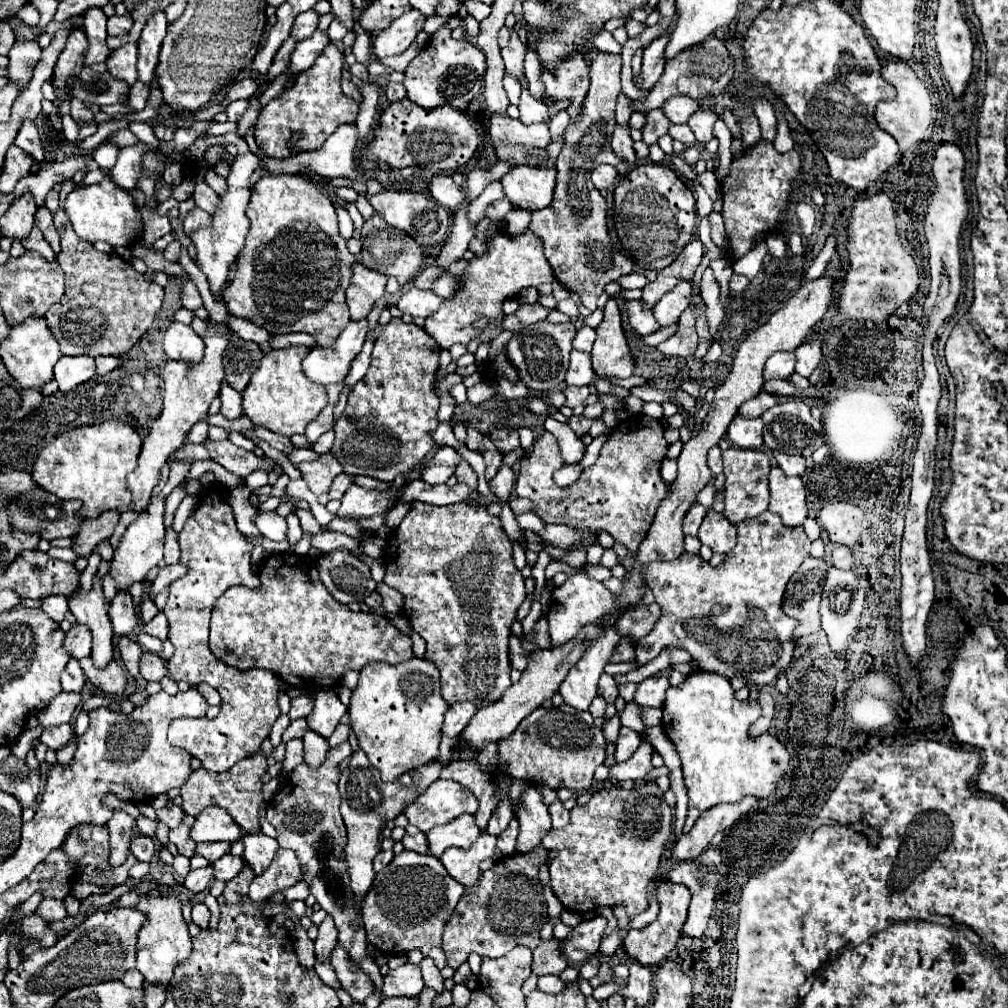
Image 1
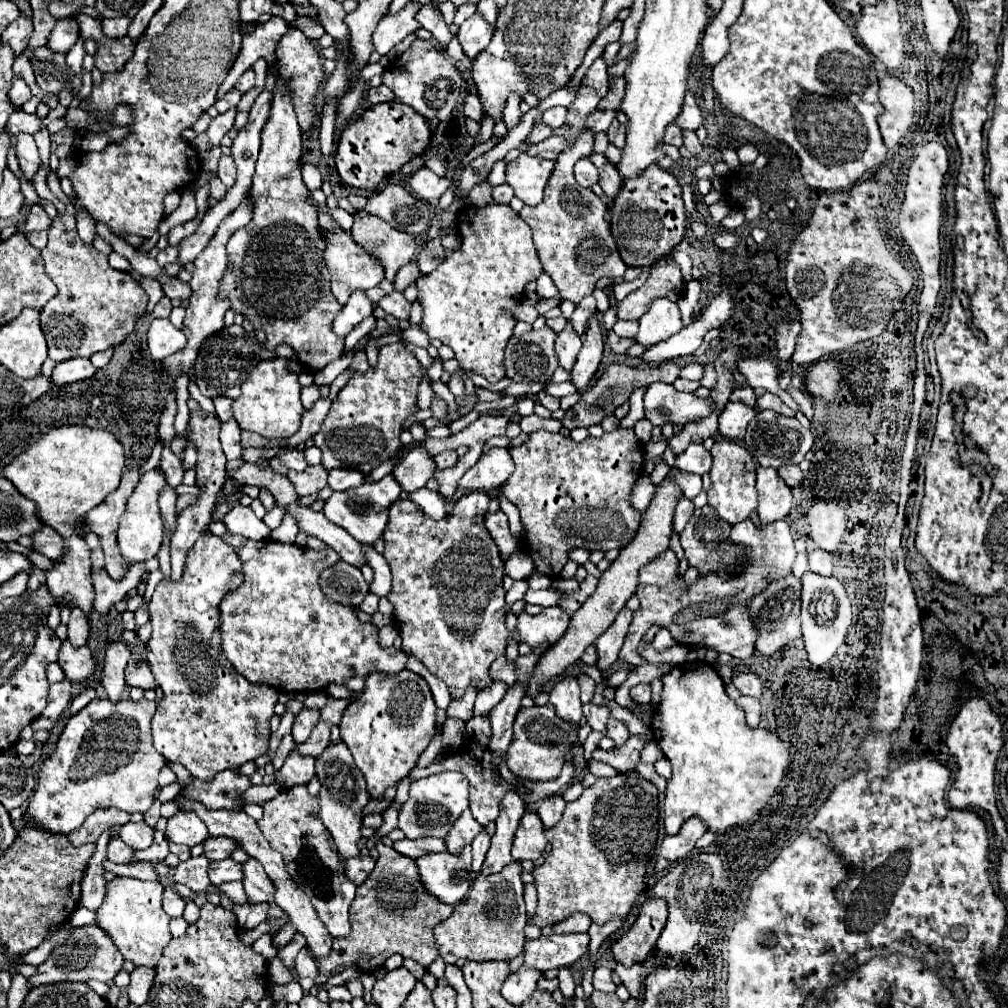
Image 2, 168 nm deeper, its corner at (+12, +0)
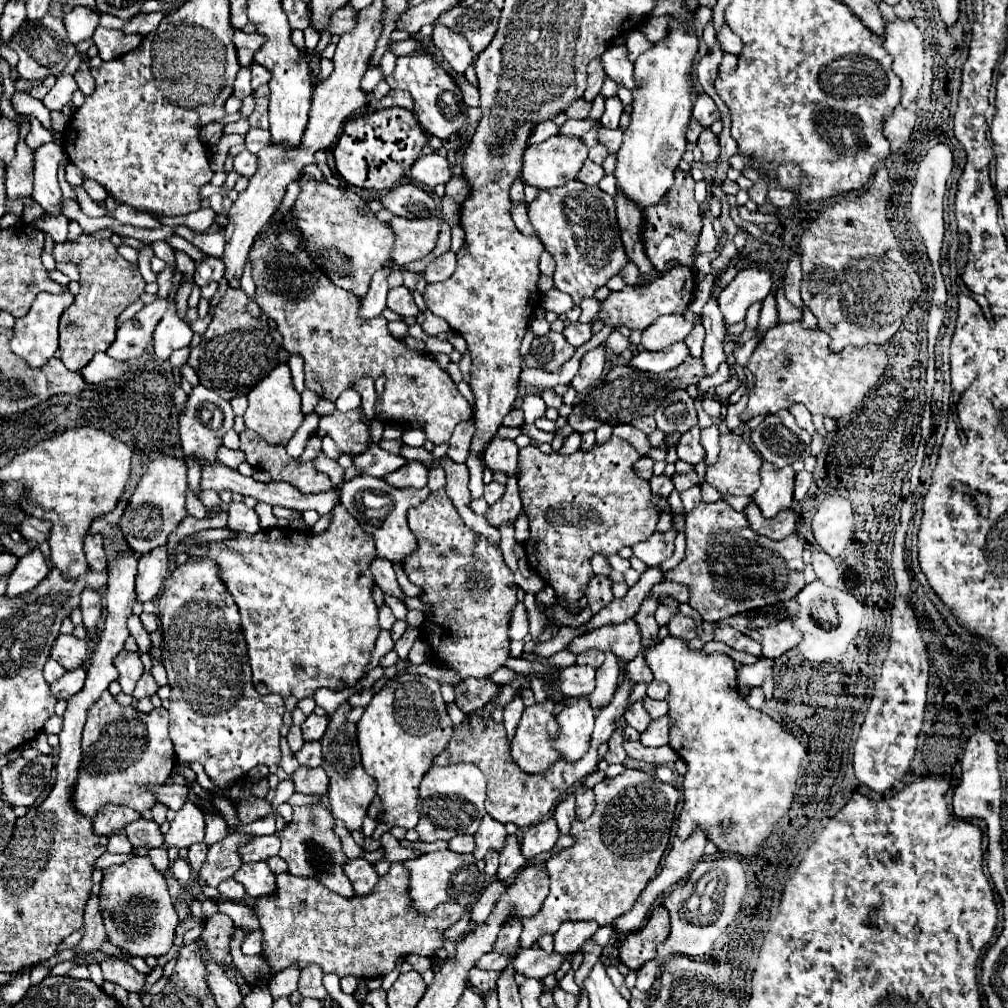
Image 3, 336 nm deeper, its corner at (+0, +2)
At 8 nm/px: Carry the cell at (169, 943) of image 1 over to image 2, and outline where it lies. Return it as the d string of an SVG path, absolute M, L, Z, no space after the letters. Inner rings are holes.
M118 875L106 883L106 897L102 907L96 911L96 923L98 927L104 927L122 957L132 961L136 967L158 965L162 949L172 939L168 921L170 917L162 909L162 885L158 881L140 881L134 877Z

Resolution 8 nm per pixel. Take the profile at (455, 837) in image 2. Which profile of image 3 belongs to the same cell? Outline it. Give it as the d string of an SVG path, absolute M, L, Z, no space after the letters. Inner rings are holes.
M490 815L482 817L482 823L478 827L478 831L474 833L474 841L476 841L476 849L474 849L474 857L476 859L484 859L488 849L496 849L500 851L504 841L506 841L506 829L500 821L492 819Z

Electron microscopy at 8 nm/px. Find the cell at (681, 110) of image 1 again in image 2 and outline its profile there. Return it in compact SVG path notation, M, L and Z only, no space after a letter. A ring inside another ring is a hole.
M688 91L686 99L684 99L684 109L678 115L678 119L676 119L676 125L682 127L682 129L686 129L686 131L696 131L702 125L702 121L704 121L702 109L700 109L696 97Z

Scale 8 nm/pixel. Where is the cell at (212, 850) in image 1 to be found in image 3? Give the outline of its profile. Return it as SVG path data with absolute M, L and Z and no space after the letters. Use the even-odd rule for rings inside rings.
M254 835L250 837L250 841L238 847L238 855L244 863L264 861L268 857L278 855L278 849L280 849L280 841L276 835Z

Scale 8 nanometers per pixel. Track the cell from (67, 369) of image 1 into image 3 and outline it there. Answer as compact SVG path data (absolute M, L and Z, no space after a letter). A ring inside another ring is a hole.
M98 353L90 361L90 365L86 365L86 369L80 371L80 375L90 385L100 385L100 383L110 381L110 379L120 379L120 375L126 371L126 367L128 367L126 363L116 361L116 359L108 357L106 353Z

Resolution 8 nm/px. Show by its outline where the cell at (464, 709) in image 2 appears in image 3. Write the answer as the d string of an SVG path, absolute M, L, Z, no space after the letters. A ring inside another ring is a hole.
M586 624L576 628L562 626L555 635L552 635L544 642L538 642L533 653L549 658L565 648L576 636L584 634L584 631L586 631Z

